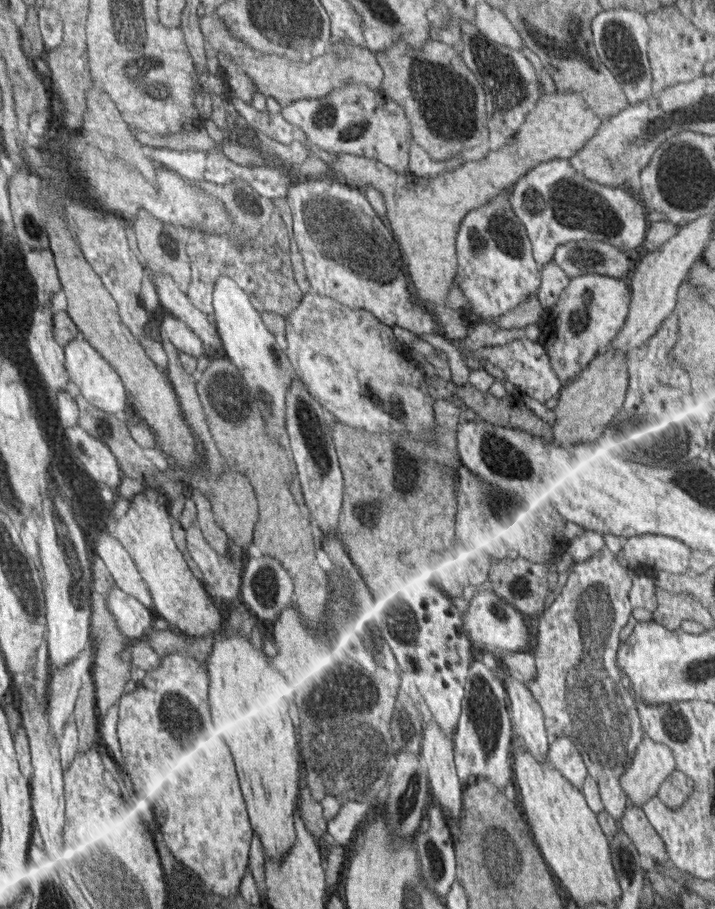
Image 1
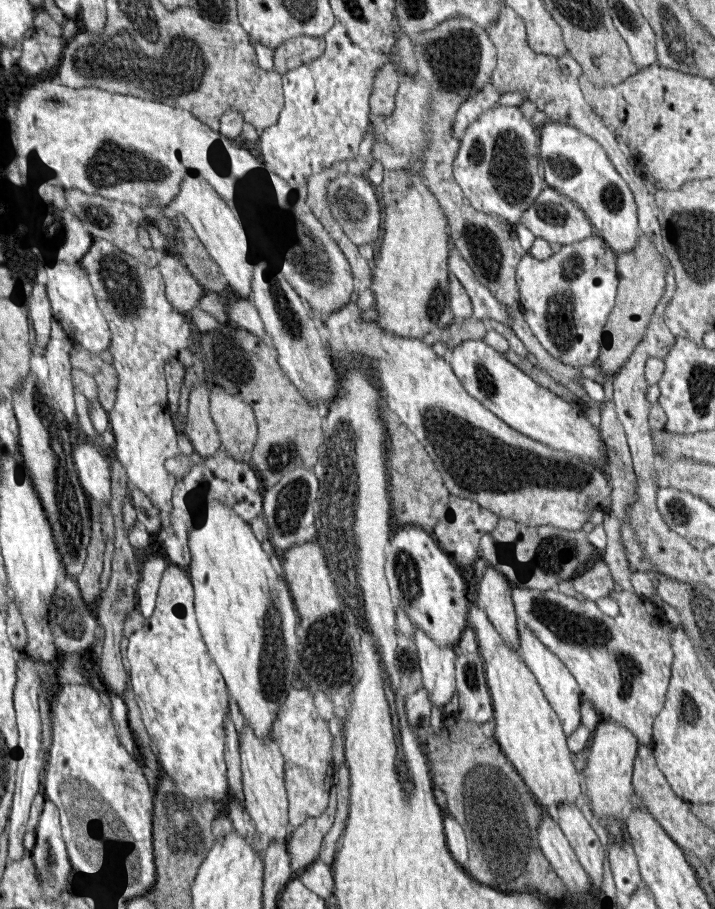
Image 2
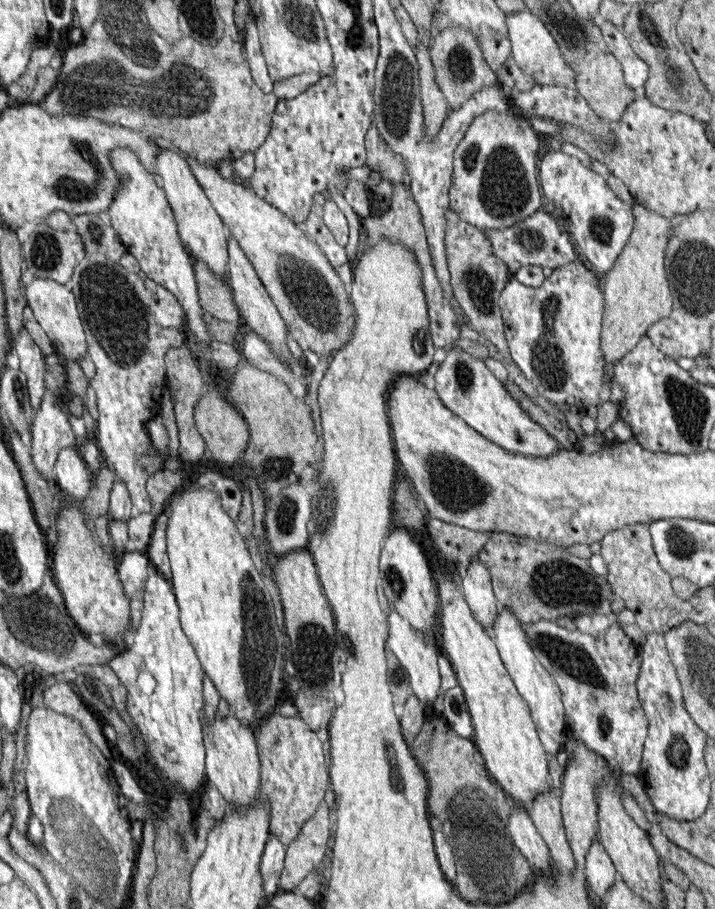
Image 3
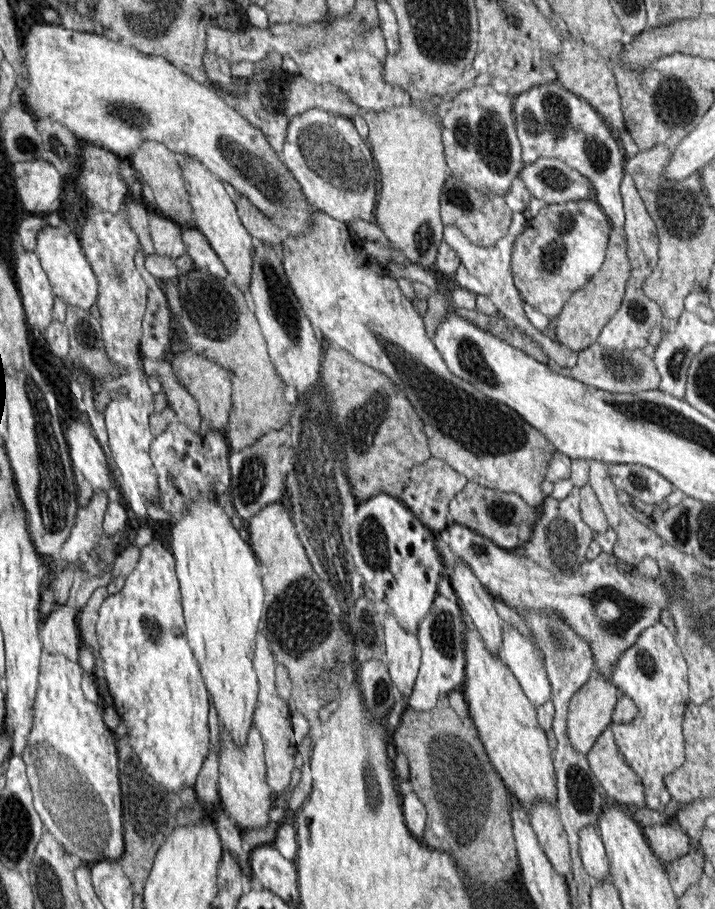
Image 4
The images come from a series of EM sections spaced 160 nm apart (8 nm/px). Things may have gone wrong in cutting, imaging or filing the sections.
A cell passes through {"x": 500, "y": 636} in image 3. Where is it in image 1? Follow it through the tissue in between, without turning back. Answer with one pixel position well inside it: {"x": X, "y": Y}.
{"x": 564, "y": 755}

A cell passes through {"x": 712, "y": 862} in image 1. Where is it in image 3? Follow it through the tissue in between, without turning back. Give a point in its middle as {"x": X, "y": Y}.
{"x": 673, "y": 770}

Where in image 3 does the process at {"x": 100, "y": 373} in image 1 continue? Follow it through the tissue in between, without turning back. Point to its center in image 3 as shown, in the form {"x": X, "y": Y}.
{"x": 55, "y": 308}

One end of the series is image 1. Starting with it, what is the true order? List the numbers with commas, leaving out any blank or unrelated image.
1, 4, 2, 3

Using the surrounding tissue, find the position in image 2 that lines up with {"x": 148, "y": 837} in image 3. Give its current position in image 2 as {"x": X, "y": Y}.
{"x": 164, "y": 815}

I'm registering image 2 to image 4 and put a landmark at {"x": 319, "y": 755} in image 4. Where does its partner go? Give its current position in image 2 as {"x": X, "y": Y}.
{"x": 355, "y": 799}

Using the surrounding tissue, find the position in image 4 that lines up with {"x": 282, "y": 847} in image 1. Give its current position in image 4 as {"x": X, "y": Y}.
{"x": 244, "y": 774}

